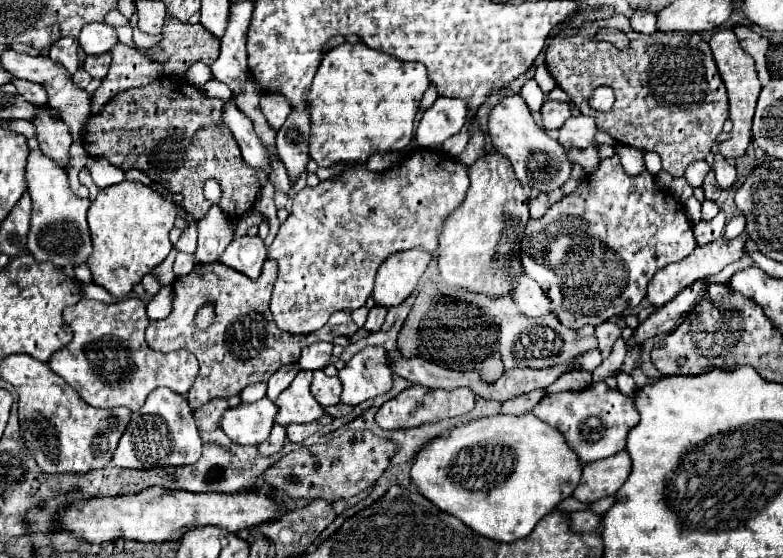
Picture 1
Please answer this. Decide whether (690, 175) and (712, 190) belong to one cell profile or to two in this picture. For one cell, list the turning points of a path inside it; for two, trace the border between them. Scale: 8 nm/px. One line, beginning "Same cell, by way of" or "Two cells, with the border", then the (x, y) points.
Two cells, with the border (702, 187), (705, 176), (711, 169)

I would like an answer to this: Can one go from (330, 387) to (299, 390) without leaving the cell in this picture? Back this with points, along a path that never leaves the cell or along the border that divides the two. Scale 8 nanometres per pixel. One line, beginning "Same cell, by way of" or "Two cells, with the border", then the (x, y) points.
Two cells, with the border (314, 371), (313, 381), (310, 387), (311, 394), (315, 397), (315, 400), (317, 400), (317, 402), (319, 402), (319, 404), (324, 409)

